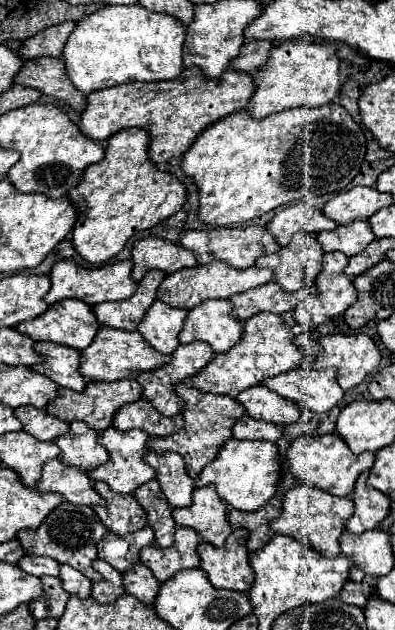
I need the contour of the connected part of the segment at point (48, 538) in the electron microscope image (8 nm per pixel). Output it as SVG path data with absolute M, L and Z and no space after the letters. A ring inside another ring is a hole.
M62 502L56 510L52 510L44 518L44 522L36 530L20 530L16 538L26 554L54 558L58 564L68 564L80 570L88 580L96 582L102 576L92 568L92 562L96 560L96 546L104 534L106 534L106 526L100 522L100 518L90 506L76 506L70 502Z

